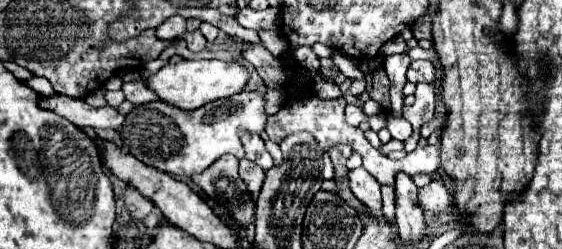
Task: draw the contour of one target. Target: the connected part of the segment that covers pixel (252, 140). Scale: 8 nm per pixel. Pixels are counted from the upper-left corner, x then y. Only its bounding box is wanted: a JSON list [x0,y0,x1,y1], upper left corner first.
[240,132,272,170]

